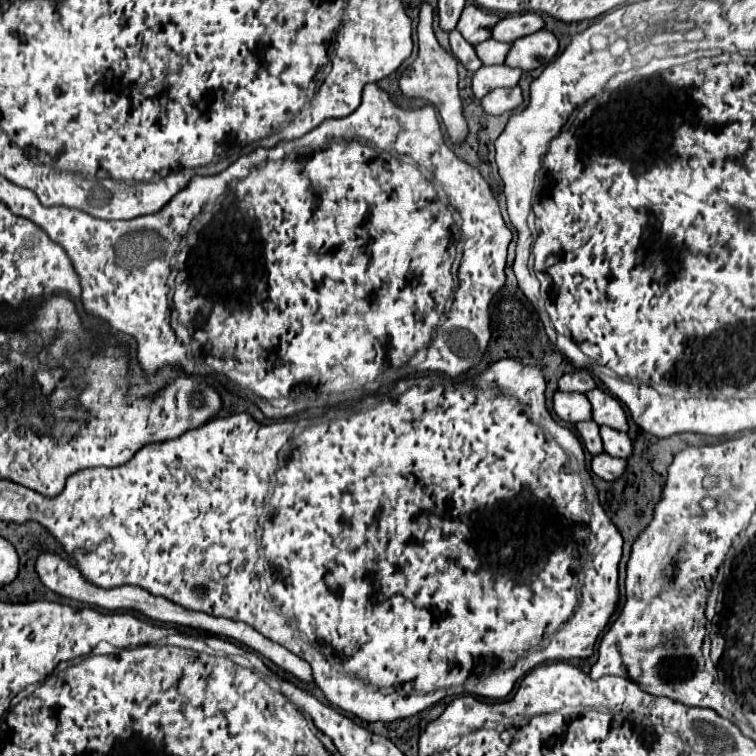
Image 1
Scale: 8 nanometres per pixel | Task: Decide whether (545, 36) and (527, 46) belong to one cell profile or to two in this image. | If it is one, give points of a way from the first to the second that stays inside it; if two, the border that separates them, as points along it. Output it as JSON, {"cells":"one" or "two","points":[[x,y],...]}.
{"cells":"one","points":[[536,45]]}

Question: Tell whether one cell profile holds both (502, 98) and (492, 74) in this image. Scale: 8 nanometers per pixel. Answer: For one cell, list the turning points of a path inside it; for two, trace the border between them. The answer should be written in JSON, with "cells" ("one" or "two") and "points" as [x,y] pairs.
{"cells":"two","points":[[478,101],[480,101],[485,95],[487,95],[487,93],[490,93],[491,91],[498,89],[499,87],[511,88],[515,85],[518,85]]}

